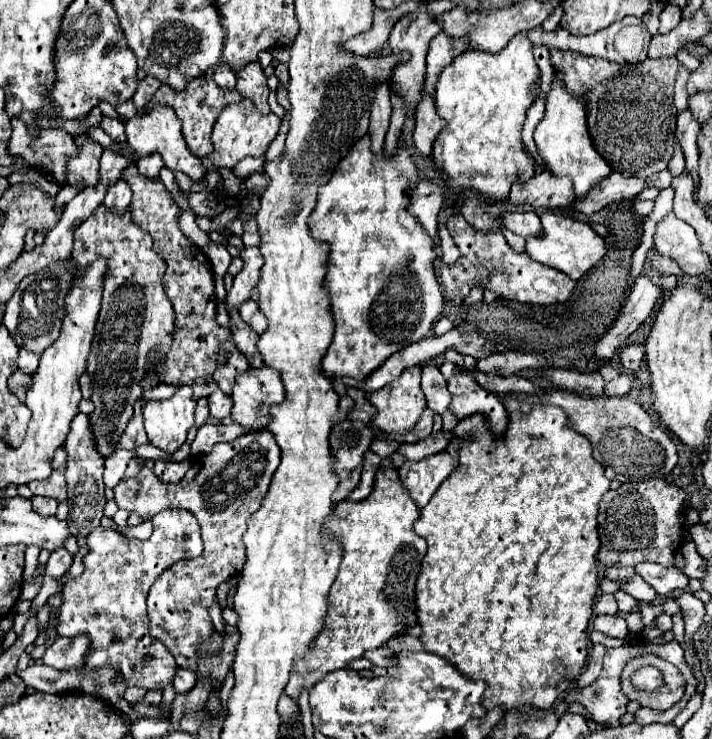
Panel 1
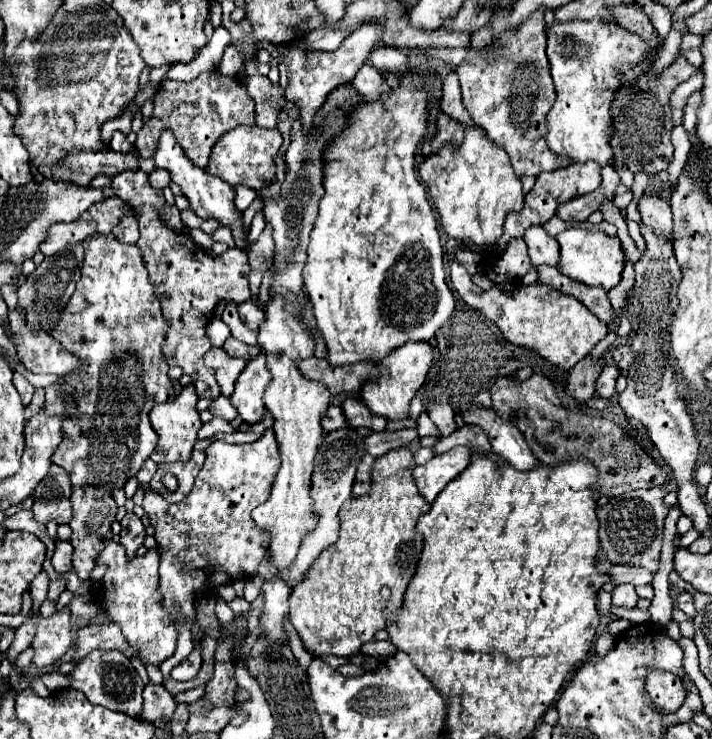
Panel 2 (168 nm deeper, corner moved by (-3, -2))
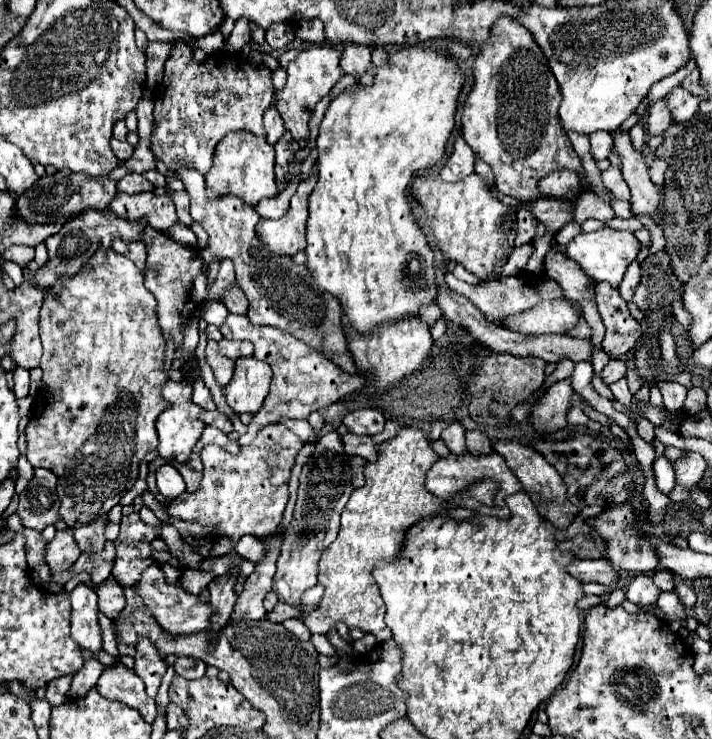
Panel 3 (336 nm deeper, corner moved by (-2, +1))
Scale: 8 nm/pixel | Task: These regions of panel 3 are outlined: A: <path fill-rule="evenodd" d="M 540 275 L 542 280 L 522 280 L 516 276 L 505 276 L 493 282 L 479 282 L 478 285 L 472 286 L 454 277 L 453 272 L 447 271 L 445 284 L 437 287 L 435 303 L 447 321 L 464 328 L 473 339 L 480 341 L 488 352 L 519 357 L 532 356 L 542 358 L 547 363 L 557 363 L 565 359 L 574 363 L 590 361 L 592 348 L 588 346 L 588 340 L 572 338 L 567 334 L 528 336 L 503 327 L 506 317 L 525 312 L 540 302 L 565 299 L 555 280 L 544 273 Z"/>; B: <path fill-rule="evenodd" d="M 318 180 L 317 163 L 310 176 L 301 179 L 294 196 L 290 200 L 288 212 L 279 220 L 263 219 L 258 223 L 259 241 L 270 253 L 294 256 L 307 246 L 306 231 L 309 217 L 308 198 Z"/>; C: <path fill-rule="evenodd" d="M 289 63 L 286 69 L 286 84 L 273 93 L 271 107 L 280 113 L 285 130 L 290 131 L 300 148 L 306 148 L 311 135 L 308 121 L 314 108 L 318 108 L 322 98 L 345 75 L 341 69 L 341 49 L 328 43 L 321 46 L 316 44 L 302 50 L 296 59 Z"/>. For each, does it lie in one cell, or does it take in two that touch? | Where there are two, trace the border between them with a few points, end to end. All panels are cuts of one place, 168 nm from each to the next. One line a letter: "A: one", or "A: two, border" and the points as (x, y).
A: two, border (445, 284), (453, 291), (469, 299), (490, 321), (498, 322), (502, 325)
B: one
C: one

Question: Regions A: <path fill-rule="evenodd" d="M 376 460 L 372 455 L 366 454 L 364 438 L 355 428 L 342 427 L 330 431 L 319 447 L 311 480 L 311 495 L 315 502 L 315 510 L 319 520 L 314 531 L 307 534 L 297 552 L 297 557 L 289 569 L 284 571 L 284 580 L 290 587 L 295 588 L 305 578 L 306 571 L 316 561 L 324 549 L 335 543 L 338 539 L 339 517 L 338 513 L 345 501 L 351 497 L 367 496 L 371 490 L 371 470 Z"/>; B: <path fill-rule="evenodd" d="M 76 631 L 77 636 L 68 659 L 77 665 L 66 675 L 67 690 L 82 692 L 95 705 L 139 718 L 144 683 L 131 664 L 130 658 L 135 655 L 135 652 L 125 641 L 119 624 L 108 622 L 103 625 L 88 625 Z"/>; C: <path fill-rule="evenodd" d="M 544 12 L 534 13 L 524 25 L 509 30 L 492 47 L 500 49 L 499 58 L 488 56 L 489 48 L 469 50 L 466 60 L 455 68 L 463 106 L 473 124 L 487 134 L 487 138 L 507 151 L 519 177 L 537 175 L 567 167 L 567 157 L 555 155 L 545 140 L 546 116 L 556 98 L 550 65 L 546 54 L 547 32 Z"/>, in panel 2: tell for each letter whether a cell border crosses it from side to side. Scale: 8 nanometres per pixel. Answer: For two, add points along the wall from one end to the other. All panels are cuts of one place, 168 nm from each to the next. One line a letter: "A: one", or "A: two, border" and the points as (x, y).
A: two, border (365, 453), (356, 466), (351, 489), (353, 496)
B: two, border (129, 658), (120, 650), (101, 651), (95, 649), (76, 663)
C: one

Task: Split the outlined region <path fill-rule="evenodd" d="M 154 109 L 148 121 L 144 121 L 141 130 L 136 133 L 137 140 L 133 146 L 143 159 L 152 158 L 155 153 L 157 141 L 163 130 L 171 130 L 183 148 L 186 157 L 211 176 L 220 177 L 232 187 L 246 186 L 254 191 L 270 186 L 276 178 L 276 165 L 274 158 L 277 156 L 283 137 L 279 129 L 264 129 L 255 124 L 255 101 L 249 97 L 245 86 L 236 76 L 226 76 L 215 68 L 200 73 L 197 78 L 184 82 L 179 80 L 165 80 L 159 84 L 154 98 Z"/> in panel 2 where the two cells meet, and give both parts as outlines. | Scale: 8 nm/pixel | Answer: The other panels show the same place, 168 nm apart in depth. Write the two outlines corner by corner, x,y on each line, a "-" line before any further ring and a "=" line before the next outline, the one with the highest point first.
218,68
200,73
197,78
193,78
193,80
188,82
165,80
159,84
159,89
156,90
152,100
154,109
151,117
149,117
148,121
144,121
143,127
136,133
137,140
133,146
133,149
143,159
152,158
152,155
154,155
160,133
163,130
171,130
176,139
178,139
186,157
190,158
194,165
206,168
209,163
210,153
219,137
222,137
224,133
237,127
237,125
255,124
255,101
249,97
242,80
236,76
222,75
=
237,125
224,133
216,141
210,153
205,171
211,176
220,177
232,187
246,186
254,191
270,186
276,178
274,158
283,144
279,129
264,129
260,125

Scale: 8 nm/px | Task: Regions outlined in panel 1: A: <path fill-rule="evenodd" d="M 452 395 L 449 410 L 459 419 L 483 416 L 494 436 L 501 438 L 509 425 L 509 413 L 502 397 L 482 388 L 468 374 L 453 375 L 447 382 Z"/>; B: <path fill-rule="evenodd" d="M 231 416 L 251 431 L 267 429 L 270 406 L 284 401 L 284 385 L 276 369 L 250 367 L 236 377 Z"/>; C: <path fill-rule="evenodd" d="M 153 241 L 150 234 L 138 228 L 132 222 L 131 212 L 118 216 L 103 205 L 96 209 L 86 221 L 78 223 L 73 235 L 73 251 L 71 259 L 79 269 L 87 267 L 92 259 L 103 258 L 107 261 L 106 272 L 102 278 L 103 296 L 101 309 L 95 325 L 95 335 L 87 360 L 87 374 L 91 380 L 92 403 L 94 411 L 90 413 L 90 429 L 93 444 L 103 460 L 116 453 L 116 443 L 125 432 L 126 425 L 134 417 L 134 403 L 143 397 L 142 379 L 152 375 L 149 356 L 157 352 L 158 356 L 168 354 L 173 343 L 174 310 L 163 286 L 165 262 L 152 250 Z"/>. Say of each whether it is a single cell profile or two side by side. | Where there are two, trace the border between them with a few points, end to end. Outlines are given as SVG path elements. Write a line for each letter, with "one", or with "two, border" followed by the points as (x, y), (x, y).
A: one
B: one
C: one

